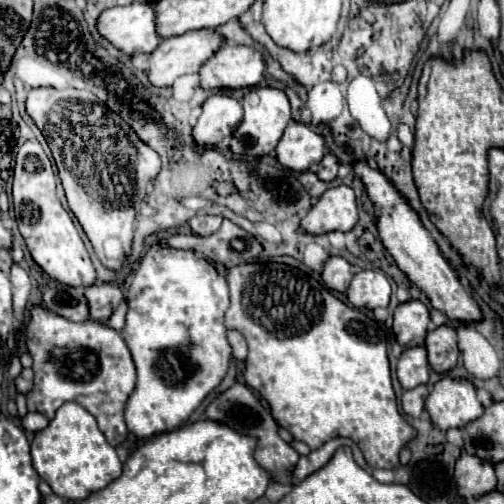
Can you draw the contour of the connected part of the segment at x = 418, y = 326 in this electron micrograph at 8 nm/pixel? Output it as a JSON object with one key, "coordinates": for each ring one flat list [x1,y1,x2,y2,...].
{"coordinates":[[408,300,394,310,392,330,402,348,422,346,430,324,430,312,420,300]]}

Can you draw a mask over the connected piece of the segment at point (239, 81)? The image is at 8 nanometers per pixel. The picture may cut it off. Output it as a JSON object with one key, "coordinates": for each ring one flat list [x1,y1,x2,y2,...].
{"coordinates":[[224,46,200,68,204,88,252,88,264,80,262,52,250,46]]}

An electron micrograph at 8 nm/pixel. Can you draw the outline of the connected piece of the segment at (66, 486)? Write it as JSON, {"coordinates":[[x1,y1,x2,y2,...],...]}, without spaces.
{"coordinates":[[64,404,50,424,36,432,32,440,32,464,42,480,50,484,54,494,66,500,84,500,92,492,106,488,122,474,122,462,116,450,106,442,96,418,80,404]]}

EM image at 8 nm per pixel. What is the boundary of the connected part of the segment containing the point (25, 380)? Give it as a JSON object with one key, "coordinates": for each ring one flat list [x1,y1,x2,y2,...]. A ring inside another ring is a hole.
{"coordinates":[[30,368,22,370,22,374,16,378,16,390,20,394,28,394,32,390,32,378,34,378,34,374,32,374]]}

